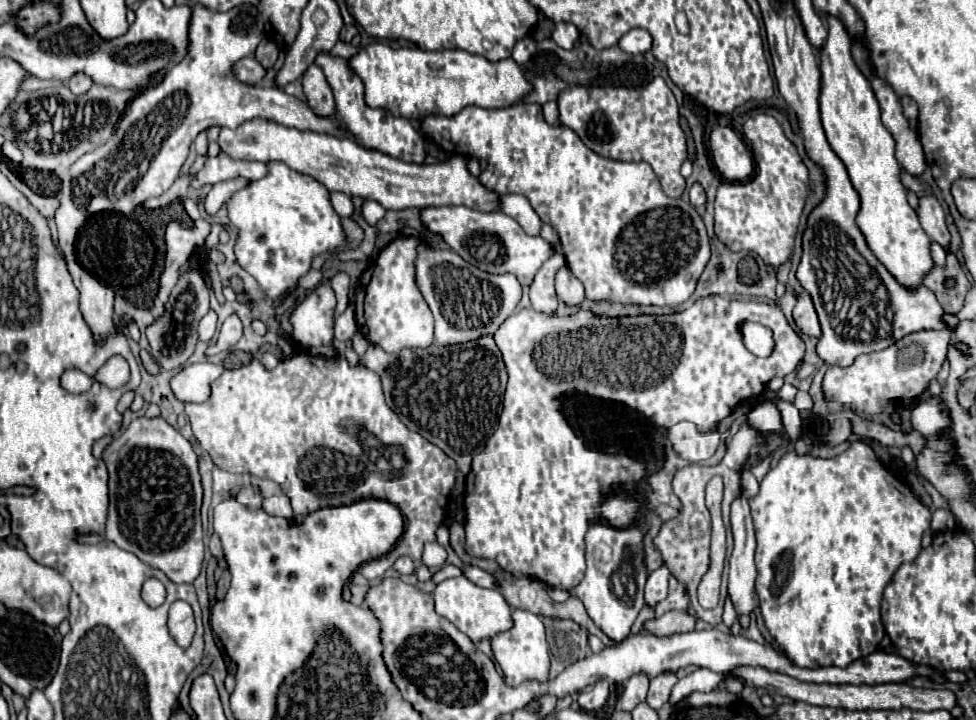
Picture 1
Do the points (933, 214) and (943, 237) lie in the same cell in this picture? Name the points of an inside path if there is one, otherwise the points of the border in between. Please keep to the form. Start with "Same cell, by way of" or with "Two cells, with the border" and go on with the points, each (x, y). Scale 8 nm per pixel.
Same cell, by way of (930, 228)

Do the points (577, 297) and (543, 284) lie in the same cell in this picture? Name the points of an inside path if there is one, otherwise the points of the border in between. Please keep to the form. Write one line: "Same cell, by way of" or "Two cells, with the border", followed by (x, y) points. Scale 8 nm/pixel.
Two cells, with the border (560, 301), (555, 288), (554, 281), (555, 276), (559, 271), (559, 268), (561, 268), (561, 266), (566, 265)

